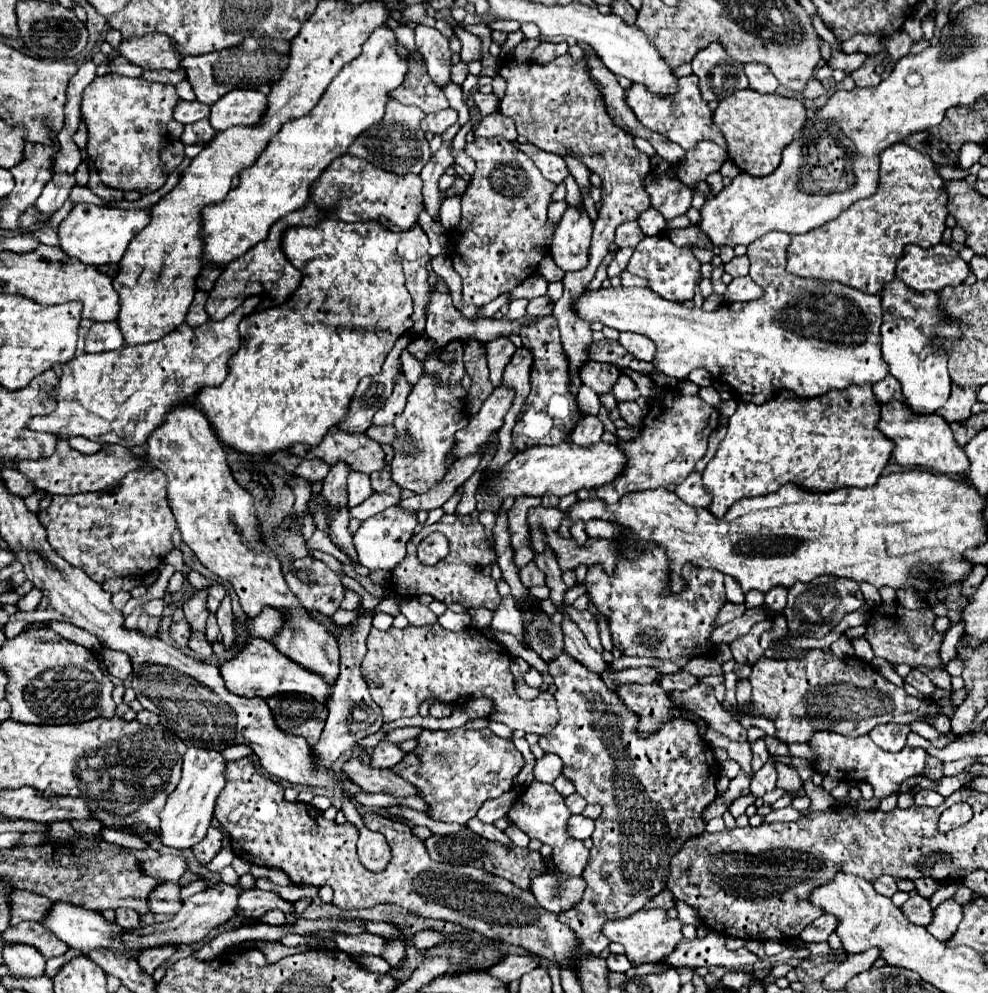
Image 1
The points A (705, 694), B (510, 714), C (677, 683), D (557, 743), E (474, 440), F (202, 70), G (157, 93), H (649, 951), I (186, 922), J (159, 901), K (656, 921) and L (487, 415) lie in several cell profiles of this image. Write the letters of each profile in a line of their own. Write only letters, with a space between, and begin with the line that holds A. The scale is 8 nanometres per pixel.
A
B
C
D
E L
F
G
H K
I
J

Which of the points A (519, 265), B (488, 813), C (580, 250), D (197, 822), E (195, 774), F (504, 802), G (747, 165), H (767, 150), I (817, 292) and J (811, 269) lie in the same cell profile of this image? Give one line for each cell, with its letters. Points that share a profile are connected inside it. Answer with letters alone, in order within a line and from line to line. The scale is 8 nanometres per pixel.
A
B F
C
D E
G H
I
J

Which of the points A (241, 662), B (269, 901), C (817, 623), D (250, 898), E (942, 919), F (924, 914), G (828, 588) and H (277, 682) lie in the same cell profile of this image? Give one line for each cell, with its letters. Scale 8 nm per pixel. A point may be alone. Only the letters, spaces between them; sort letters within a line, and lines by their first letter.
A H
B D
C G
E
F

